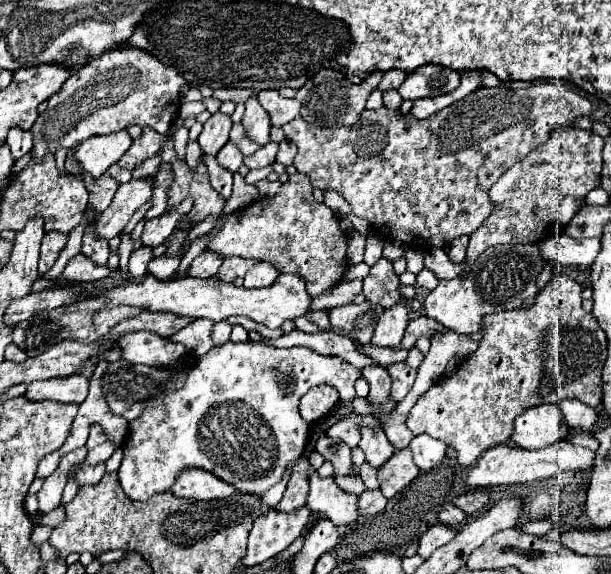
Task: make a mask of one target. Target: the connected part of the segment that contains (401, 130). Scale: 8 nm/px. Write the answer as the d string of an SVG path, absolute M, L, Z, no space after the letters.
M539 83L539 85L533 85L533 87L527 87L527 89L505 89L505 87L497 87L497 89L489 89L489 87L483 87L483 89L477 89L475 93L471 93L469 97L465 97L463 101L457 101L457 105L451 105L439 113L435 113L435 117L431 119L417 119L413 115L403 115L401 111L391 111L387 107L381 107L377 111L369 111L365 109L359 117L359 121L351 127L335 127L335 129L323 129L323 127L315 127L315 125L307 125L303 121L303 117L295 117L293 121L289 121L285 125L285 137L289 141L293 141L297 145L297 157L295 157L295 167L299 173L305 173L309 175L311 183L315 189L333 189L337 191L351 207L353 207L353 213L357 217L363 217L367 219L375 229L379 229L381 233L389 233L391 231L391 237L393 239L399 239L403 241L409 247L423 248L424 251L430 250L433 247L444 248L449 241L461 237L461 235L471 235L479 229L479 225L489 217L491 213L491 203L489 203L489 189L491 185L501 177L501 173L505 173L509 167L513 167L515 163L519 163L523 157L527 157L529 151L533 151L535 147L539 147L541 143L547 141L547 137L551 137L551 129L555 129L557 125L573 125L573 121L581 115L589 115L591 113L591 103L581 97L579 93L575 91L569 91L565 87L561 87L559 83Z

